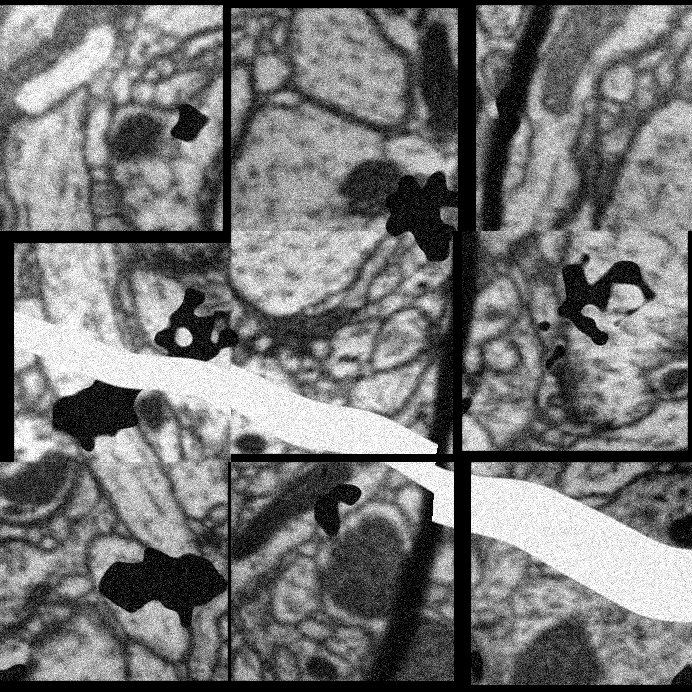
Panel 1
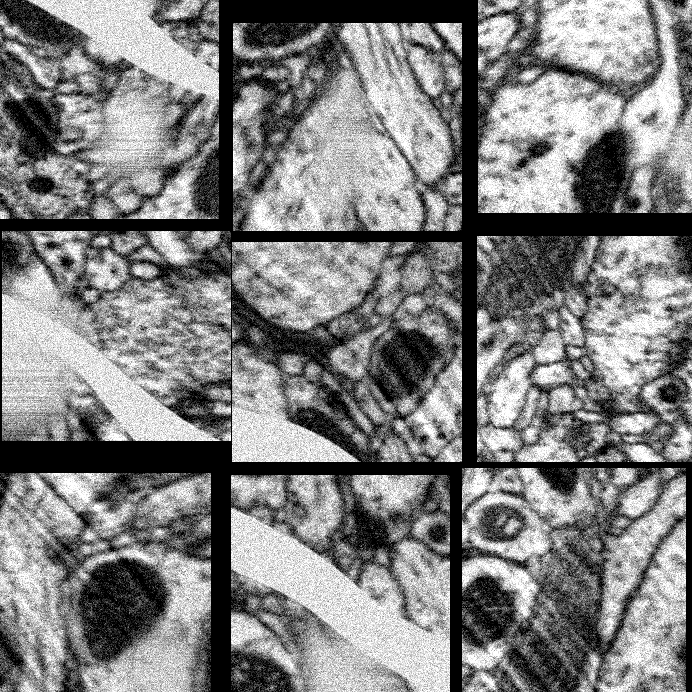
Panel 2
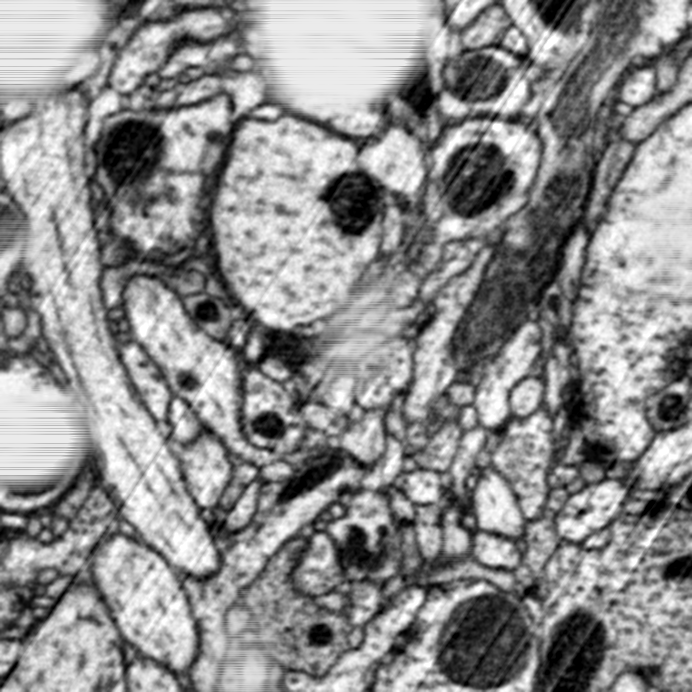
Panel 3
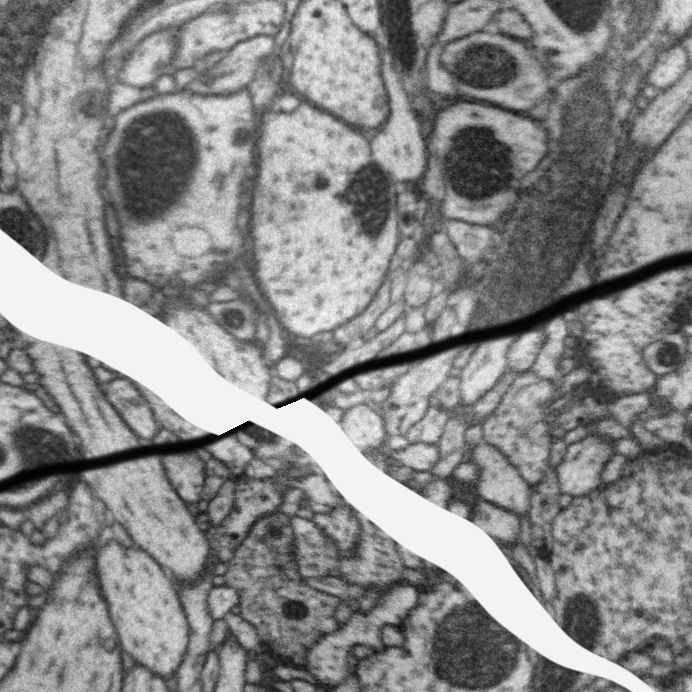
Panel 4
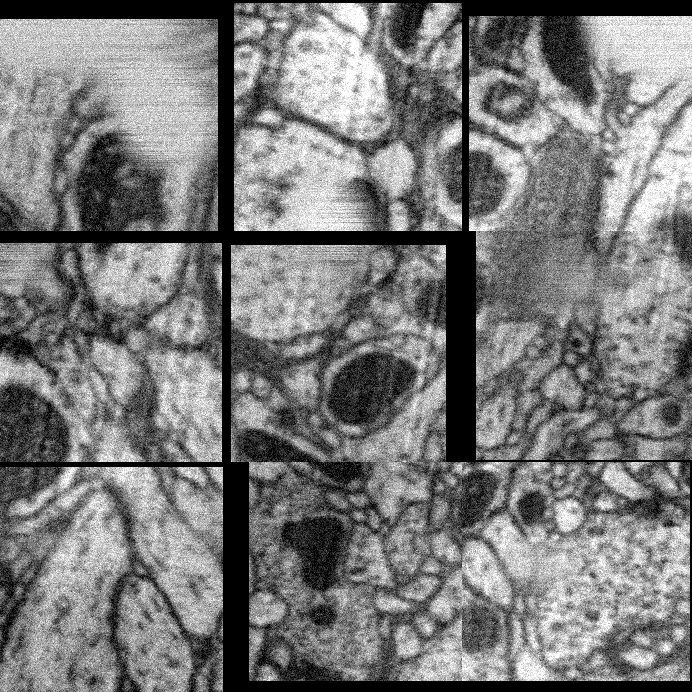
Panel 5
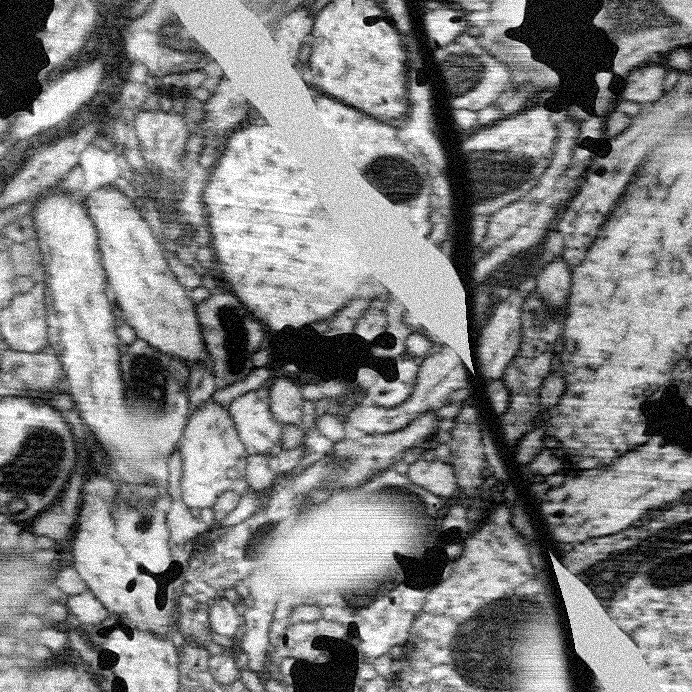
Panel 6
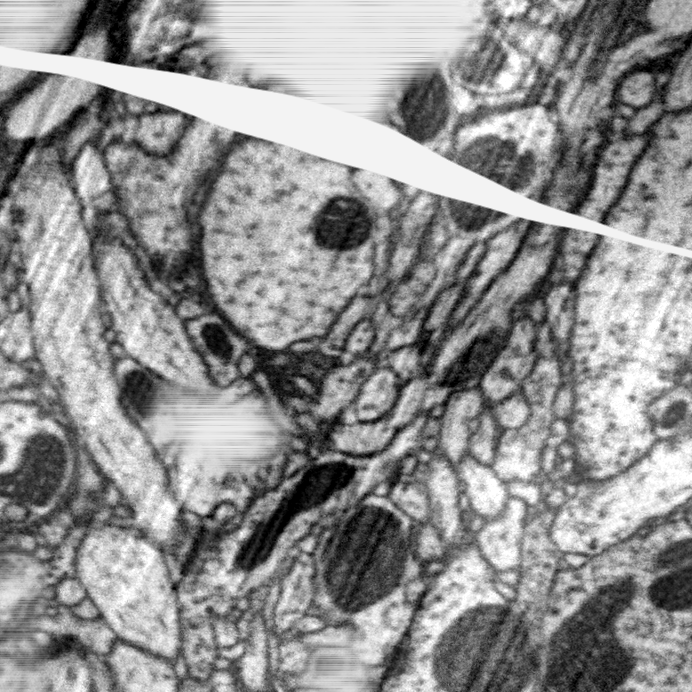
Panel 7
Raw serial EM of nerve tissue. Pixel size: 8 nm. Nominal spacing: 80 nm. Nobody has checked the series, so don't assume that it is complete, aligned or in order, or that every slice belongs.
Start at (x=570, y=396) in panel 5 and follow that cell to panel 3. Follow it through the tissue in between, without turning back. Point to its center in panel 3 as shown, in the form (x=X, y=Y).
(x=527, y=397)

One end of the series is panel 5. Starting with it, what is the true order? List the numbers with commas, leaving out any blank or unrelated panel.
5, 2, 4, 3, 1, 7, 6

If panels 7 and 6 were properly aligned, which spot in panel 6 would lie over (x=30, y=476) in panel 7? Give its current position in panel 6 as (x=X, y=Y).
(x=31, y=468)

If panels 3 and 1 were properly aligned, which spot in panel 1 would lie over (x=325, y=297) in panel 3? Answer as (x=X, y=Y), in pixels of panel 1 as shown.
(x=337, y=274)

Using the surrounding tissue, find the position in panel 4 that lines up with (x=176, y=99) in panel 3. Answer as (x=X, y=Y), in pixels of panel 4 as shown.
(x=199, y=93)

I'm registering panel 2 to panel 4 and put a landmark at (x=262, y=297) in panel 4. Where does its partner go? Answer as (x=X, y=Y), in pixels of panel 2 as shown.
(x=239, y=301)

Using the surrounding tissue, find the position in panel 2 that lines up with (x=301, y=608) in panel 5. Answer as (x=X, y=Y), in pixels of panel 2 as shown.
(x=13, y=177)

